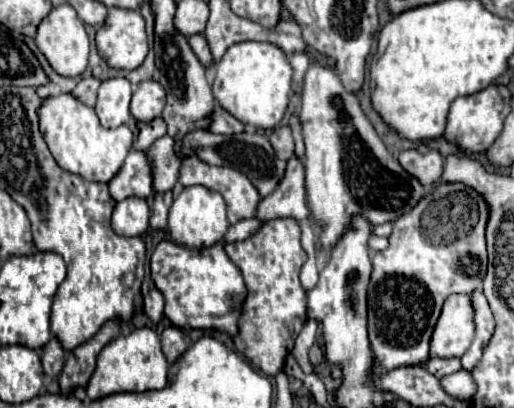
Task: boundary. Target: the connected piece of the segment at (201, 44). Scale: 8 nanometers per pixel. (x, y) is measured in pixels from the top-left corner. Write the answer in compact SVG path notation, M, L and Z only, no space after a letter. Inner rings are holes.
M191 35L189 37L189 45L193 49L193 53L199 57L199 61L209 67L211 65L211 51L209 51L209 45L207 45L207 39L203 35Z

